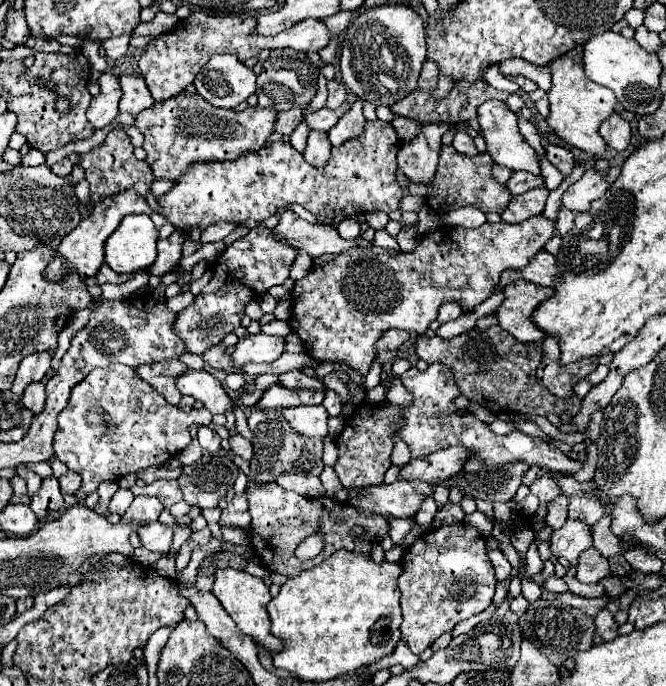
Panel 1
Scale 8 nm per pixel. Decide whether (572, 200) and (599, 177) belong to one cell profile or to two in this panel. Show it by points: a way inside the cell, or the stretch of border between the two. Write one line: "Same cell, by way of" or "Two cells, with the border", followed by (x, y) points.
Same cell, by way of (581, 191)

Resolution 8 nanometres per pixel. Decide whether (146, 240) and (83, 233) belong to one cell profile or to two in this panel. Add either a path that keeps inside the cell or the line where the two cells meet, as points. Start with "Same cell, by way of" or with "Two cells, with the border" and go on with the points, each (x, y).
Two cells, with the border (105, 263), (104, 248), (106, 240), (118, 228), (122, 218), (134, 214), (150, 216)

